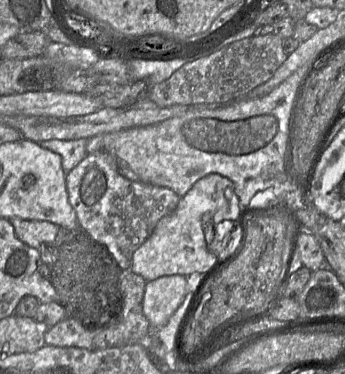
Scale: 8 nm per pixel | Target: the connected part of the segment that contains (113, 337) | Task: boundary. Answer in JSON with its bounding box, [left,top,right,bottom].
[45,269,151,351]

